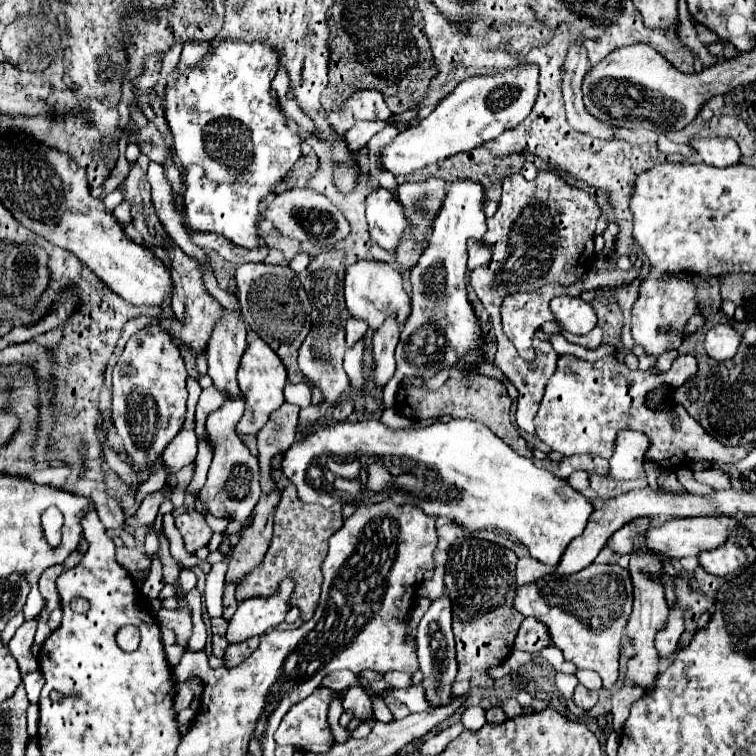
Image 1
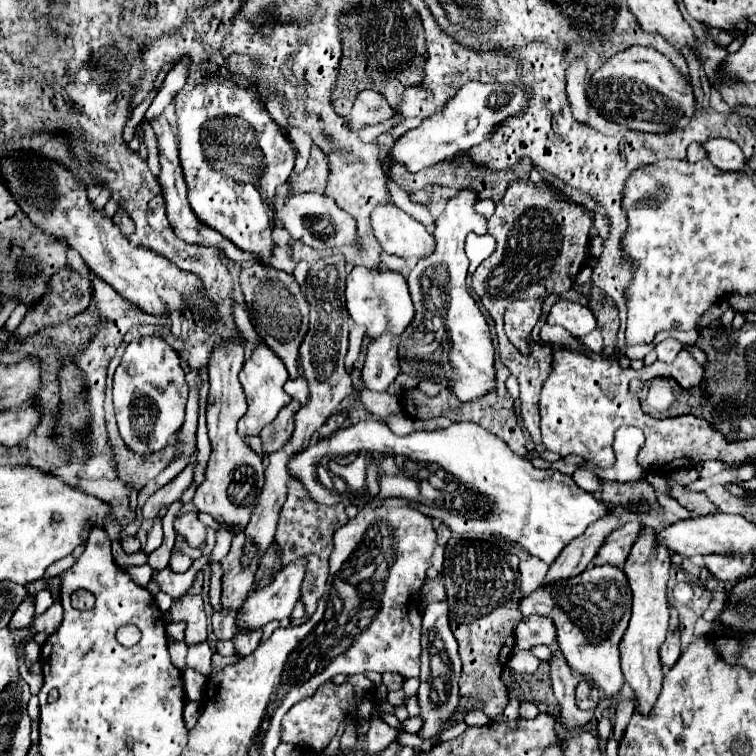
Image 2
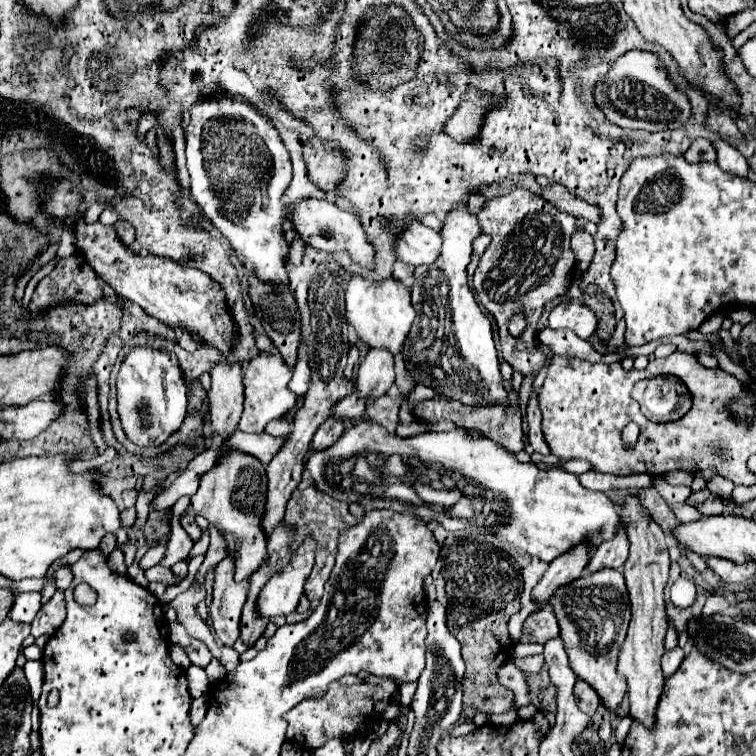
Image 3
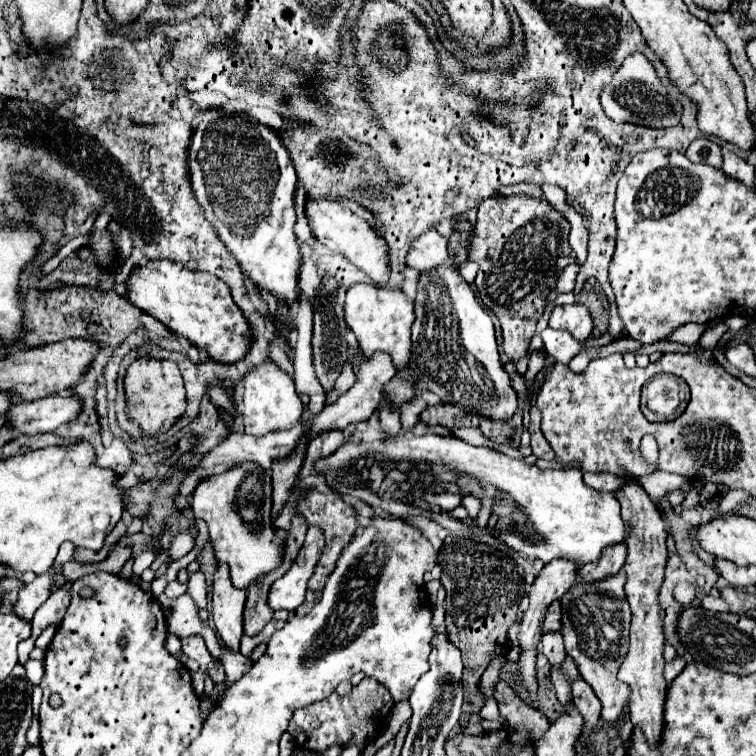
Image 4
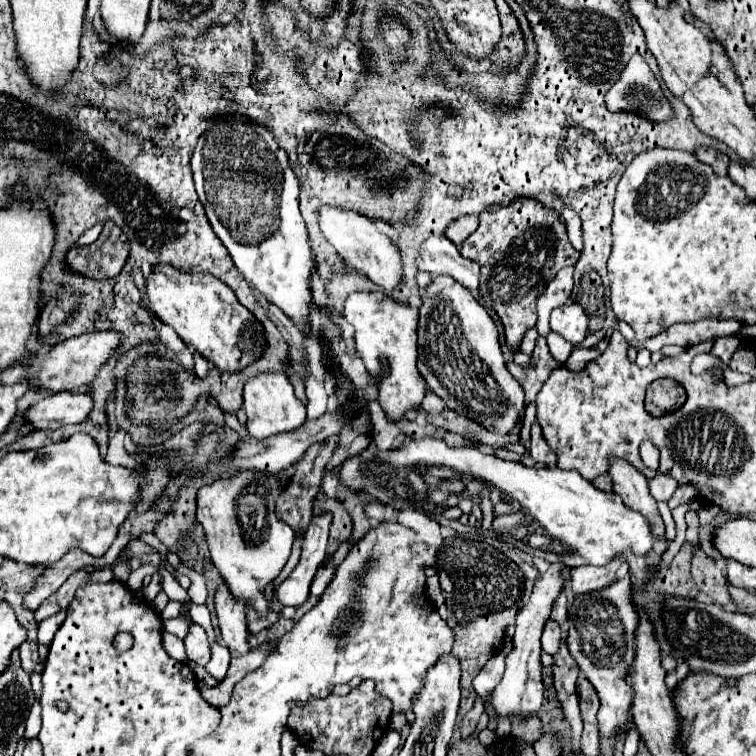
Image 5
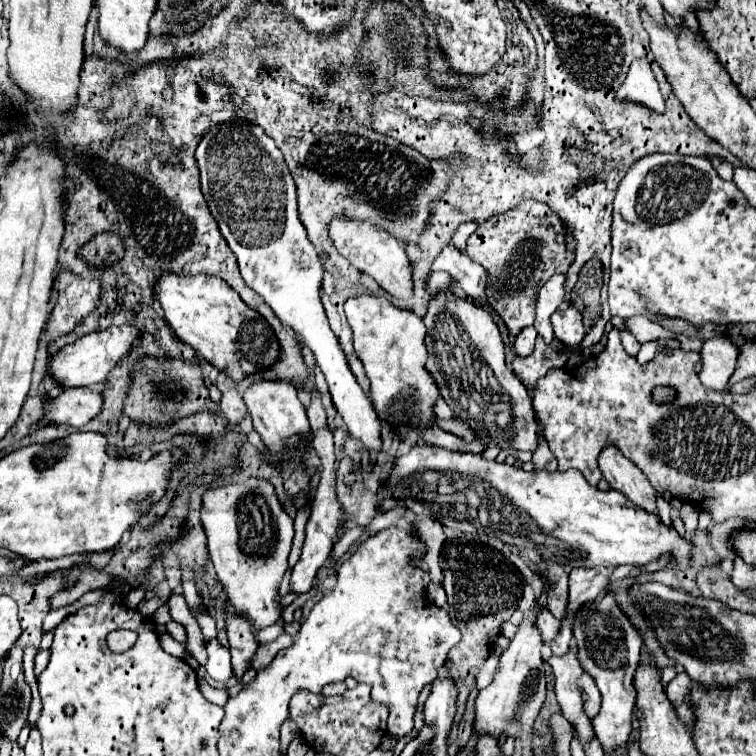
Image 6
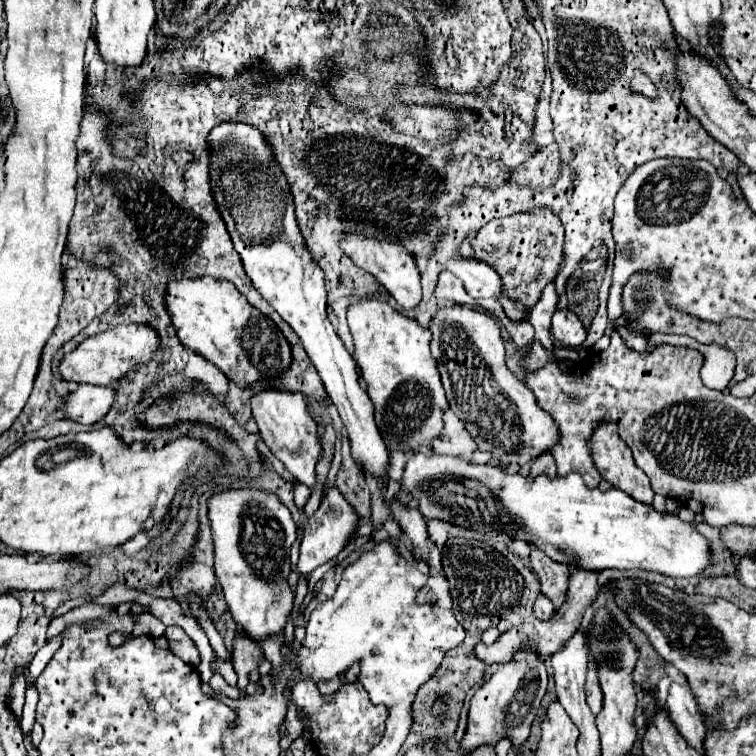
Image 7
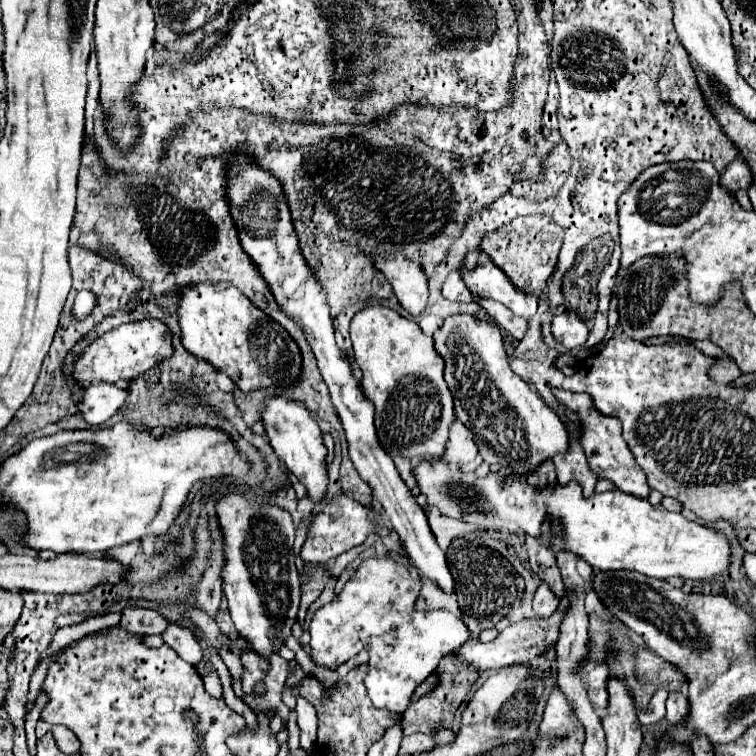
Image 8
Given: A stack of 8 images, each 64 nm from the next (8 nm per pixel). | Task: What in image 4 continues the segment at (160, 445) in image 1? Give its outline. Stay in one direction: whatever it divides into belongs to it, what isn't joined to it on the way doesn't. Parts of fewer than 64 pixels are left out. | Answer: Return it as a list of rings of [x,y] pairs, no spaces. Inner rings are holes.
[[[136,360],[130,364],[126,372],[126,392],[128,392],[128,414],[142,426],[144,434],[162,434],[166,432],[174,420],[184,412],[186,398],[184,398],[184,382],[180,370],[174,362],[168,360]]]

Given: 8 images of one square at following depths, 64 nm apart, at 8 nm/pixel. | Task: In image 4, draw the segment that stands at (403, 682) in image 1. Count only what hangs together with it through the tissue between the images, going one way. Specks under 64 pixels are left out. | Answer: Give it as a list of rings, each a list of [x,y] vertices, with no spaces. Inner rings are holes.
[[[364,678],[346,696],[338,696],[334,692],[326,700],[296,710],[290,720],[288,732],[292,734],[296,746],[302,750],[326,752],[330,746],[342,746],[342,748],[358,746],[360,754],[364,754],[366,746],[374,742],[378,734],[384,730],[390,710],[392,710],[392,698],[388,696],[388,690],[376,684],[374,678]]]

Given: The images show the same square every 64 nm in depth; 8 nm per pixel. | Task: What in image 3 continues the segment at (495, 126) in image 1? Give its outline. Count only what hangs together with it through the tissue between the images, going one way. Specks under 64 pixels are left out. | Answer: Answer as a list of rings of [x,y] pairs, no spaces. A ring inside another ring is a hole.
[[[470,88],[462,96],[462,102],[460,102],[460,108],[456,110],[456,116],[452,116],[452,120],[448,120],[444,130],[460,142],[470,140],[480,132],[482,116],[488,108],[490,108],[490,100],[480,96],[474,88]]]

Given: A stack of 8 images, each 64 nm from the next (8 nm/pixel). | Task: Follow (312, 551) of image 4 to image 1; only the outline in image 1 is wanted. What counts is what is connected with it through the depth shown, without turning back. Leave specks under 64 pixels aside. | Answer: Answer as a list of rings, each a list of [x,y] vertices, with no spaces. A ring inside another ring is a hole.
[[[286,576],[274,594],[242,600],[230,620],[226,640],[232,644],[244,642],[252,636],[262,636],[266,630],[284,622],[290,610],[290,598],[294,594],[294,588],[296,580],[292,576]]]

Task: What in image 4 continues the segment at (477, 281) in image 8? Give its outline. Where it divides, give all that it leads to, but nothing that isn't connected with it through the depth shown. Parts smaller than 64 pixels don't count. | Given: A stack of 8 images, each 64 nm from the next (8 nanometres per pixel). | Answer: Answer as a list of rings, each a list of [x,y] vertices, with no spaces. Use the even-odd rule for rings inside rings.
[[[430,230],[412,242],[406,262],[410,268],[416,268],[420,272],[432,272],[434,268],[452,258],[454,256],[448,250],[446,238],[440,236],[436,230]],[[464,262],[462,266],[458,266],[458,272],[460,272],[460,276],[472,286],[474,284],[474,278],[476,278],[476,272],[478,272],[478,264],[476,262]]]

